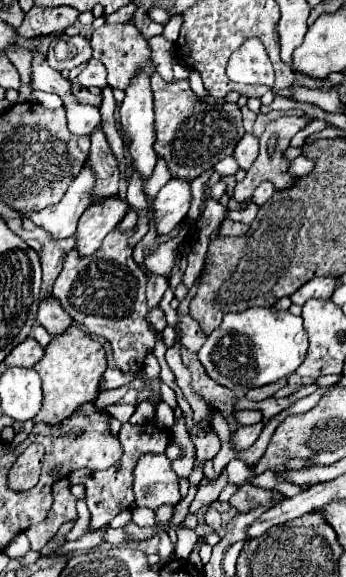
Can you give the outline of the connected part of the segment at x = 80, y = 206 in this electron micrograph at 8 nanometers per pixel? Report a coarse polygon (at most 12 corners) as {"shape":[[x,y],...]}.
{"shape":[[88,167],[60,203],[21,213],[52,239],[74,235],[92,187]]}

